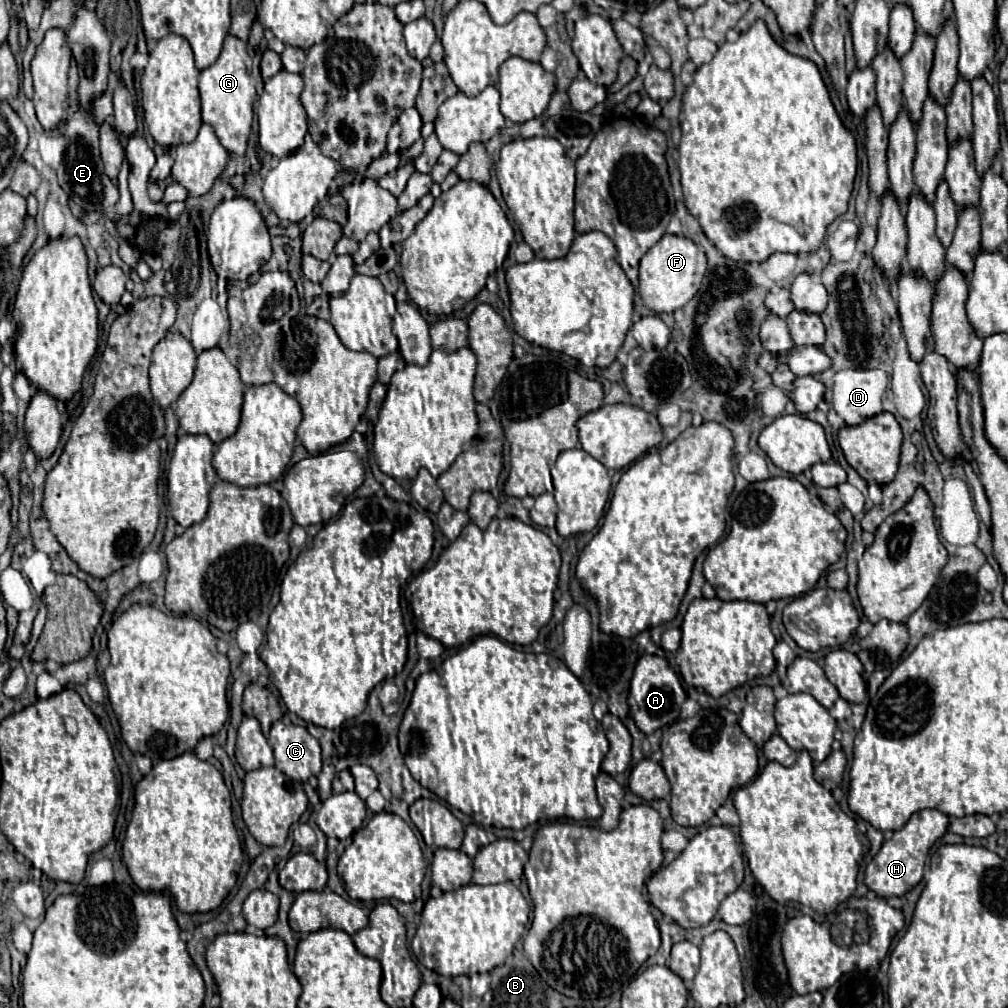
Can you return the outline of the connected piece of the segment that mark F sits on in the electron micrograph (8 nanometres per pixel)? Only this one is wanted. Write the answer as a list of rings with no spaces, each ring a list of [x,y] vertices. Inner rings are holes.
[[[665,233],[657,245],[653,245],[641,259],[637,292],[643,303],[655,313],[673,313],[685,307],[701,287],[701,279],[707,269],[707,257],[689,237]]]

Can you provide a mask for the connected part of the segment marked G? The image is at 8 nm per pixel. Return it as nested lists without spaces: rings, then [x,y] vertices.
[[[227,35],[219,59],[201,71],[199,77],[201,93],[201,115],[205,123],[215,127],[219,141],[231,155],[243,155],[247,149],[247,139],[251,133],[253,121],[253,103],[255,103],[255,81],[251,77],[251,57],[247,53],[247,43],[235,35]]]

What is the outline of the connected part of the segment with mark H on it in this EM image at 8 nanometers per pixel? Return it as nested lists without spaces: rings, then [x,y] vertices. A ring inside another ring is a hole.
[[[923,809],[923,811],[917,811],[915,815],[911,815],[911,819],[899,831],[895,831],[891,839],[887,839],[883,843],[879,853],[867,865],[865,885],[871,891],[875,891],[879,897],[885,897],[885,899],[893,897],[893,895],[901,897],[903,893],[913,889],[923,879],[925,857],[927,857],[931,845],[939,837],[943,837],[943,833],[947,831],[947,825],[949,825],[947,815],[937,809]]]

